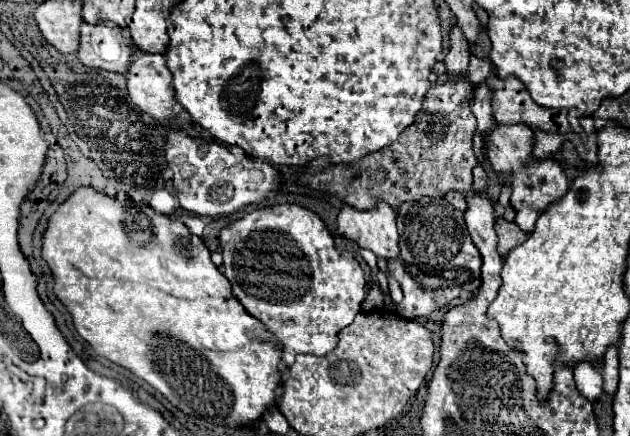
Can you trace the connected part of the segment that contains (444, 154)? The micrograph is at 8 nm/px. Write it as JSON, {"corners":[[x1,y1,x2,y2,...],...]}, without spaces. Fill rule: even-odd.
{"corners":[[456,26,450,34,450,54,446,56,448,82,431,86,426,93,426,102,416,120,398,136,398,140,378,152,360,158,354,164,332,164,328,156,312,160,300,182,340,196,342,202,354,208,372,208,374,200,388,202,394,210,406,200,420,200,420,196,444,196,450,190,472,190,472,168,478,164,472,154,472,138,476,130,476,118,468,96,472,96,472,82,466,76,468,70,468,42]]}

